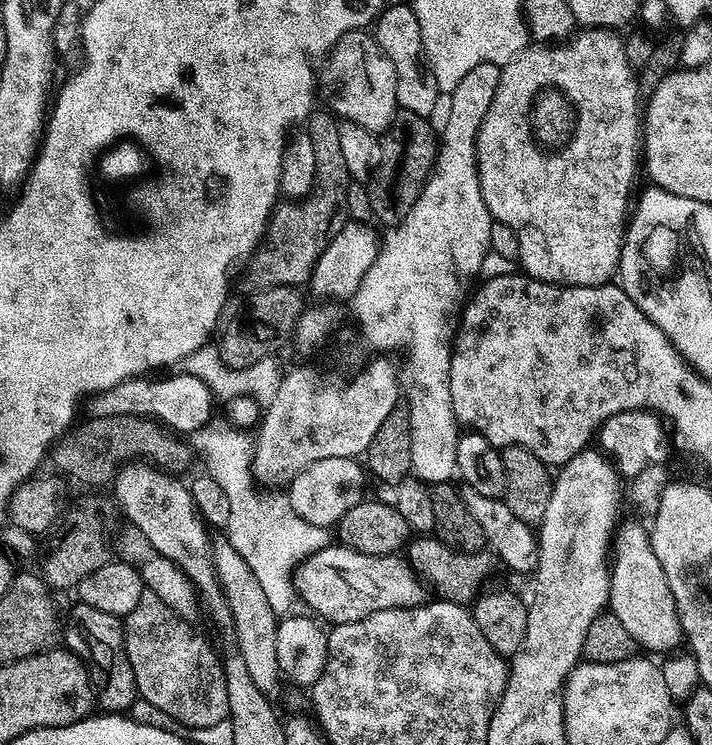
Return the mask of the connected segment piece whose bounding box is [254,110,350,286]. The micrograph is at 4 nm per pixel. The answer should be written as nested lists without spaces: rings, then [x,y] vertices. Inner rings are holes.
[[[313,111],[306,121],[308,127],[308,144],[312,147],[312,182],[308,195],[303,199],[293,199],[291,202],[277,203],[268,218],[268,226],[264,229],[264,238],[256,248],[254,259],[256,262],[256,283],[260,286],[274,284],[294,284],[308,286],[312,283],[312,271],[326,246],[340,233],[342,226],[349,223],[349,210],[347,206],[347,188],[350,181],[346,168],[346,157],[342,154],[342,138],[340,137],[340,124],[331,111]]]

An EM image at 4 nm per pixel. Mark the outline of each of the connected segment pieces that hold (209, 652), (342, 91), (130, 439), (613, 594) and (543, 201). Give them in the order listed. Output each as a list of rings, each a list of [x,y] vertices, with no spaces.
[[[145,594],[138,602],[136,609],[126,618],[128,633],[124,640],[128,643],[126,659],[132,663],[136,675],[136,689],[140,700],[150,702],[150,706],[158,706],[169,721],[184,724],[185,729],[205,728],[229,719],[227,696],[227,680],[224,677],[224,665],[221,657],[216,657],[214,649],[208,645],[208,640],[196,628],[179,617],[166,603],[158,597]]]
[[[368,30],[347,32],[327,53],[328,61],[318,72],[318,88],[329,109],[341,121],[349,120],[366,130],[380,134],[393,127],[396,102],[394,62],[382,54],[375,35]]]
[[[111,414],[108,417],[88,418],[85,421],[85,424],[77,423],[69,428],[56,441],[50,452],[50,460],[61,468],[59,471],[65,477],[73,476],[84,484],[111,485],[120,468],[137,458],[147,458],[174,474],[184,474],[182,472],[187,470],[188,463],[194,460],[192,448],[185,441],[183,444],[180,441],[183,439],[175,431],[169,430],[155,419],[133,414]]]
[[[640,524],[621,527],[614,540],[614,565],[611,567],[612,586],[609,590],[607,607],[612,615],[626,626],[626,634],[635,640],[641,649],[649,648],[652,652],[672,654],[680,642],[680,614],[676,609],[674,594],[670,592],[670,582],[658,562],[652,549],[650,532]]]
[[[594,28],[581,31],[572,42],[565,44],[536,44],[515,57],[502,70],[502,104],[504,116],[493,117],[494,122],[494,186],[498,189],[496,222],[508,225],[519,242],[519,263],[523,271],[536,280],[565,287],[607,284],[619,273],[624,233],[630,214],[630,194],[640,171],[642,156],[642,104],[640,86],[620,34],[613,29]]]

